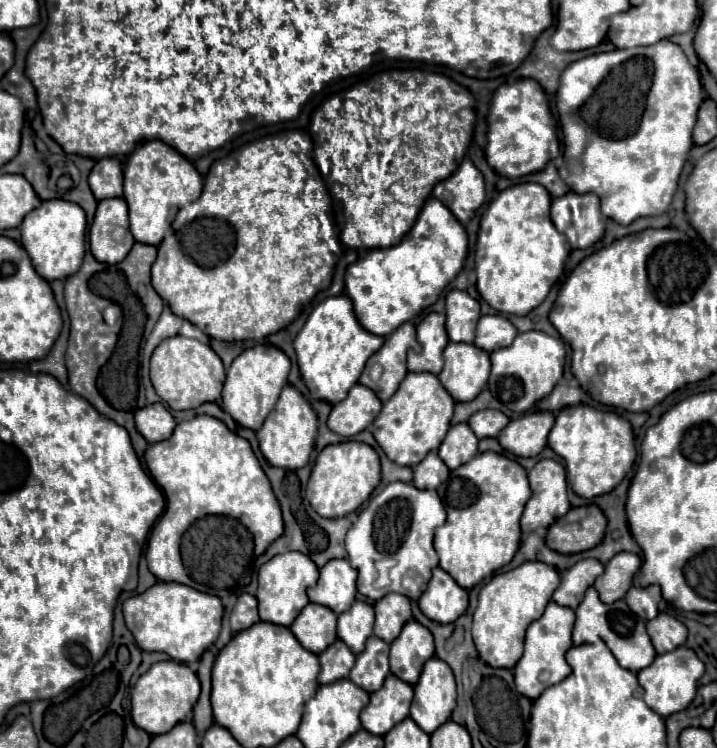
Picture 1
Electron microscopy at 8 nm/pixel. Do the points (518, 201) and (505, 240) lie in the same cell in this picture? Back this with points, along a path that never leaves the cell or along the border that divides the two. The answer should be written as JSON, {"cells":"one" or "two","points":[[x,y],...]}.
{"cells":"one","points":[[511,223]]}

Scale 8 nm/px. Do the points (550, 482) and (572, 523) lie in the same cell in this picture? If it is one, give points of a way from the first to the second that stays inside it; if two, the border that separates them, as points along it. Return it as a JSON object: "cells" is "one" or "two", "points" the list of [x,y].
{"cells":"two","points":[[545,530],[547,528],[550,528],[552,526],[552,523],[555,523],[558,519],[563,518],[564,515],[567,515],[571,507]]}

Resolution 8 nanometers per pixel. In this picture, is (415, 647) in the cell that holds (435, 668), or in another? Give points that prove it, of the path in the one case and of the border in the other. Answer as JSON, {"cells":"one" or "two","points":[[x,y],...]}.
{"cells":"two","points":[[413,686],[417,683],[417,680],[419,680],[423,666],[426,664],[426,661],[428,661],[428,659],[431,659],[434,656]]}

